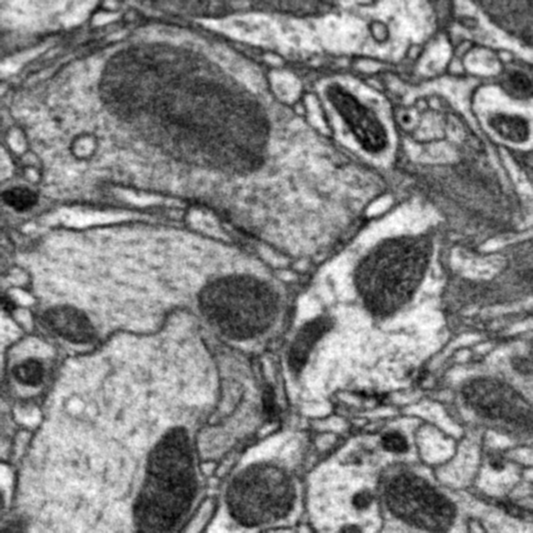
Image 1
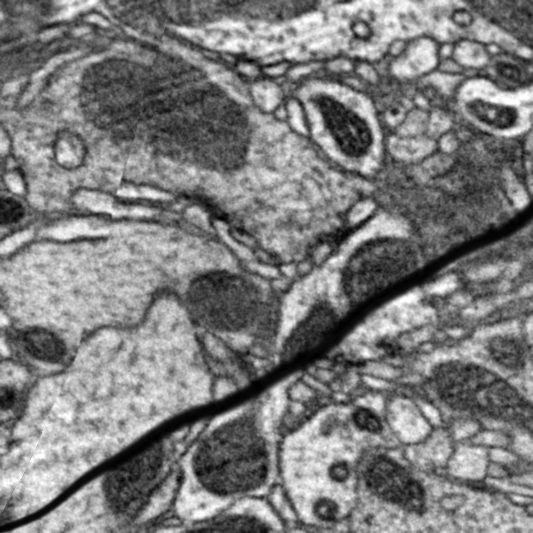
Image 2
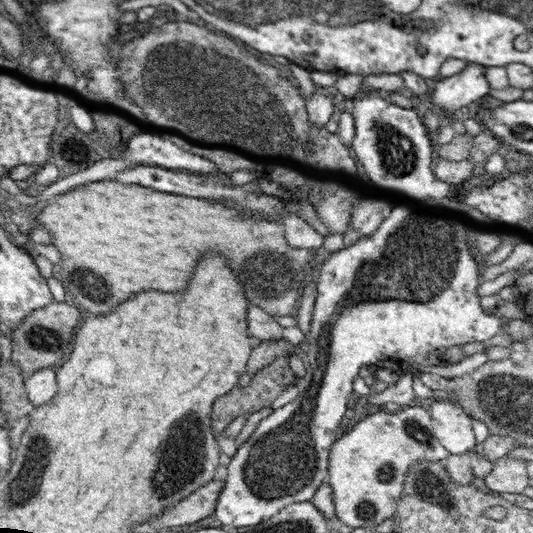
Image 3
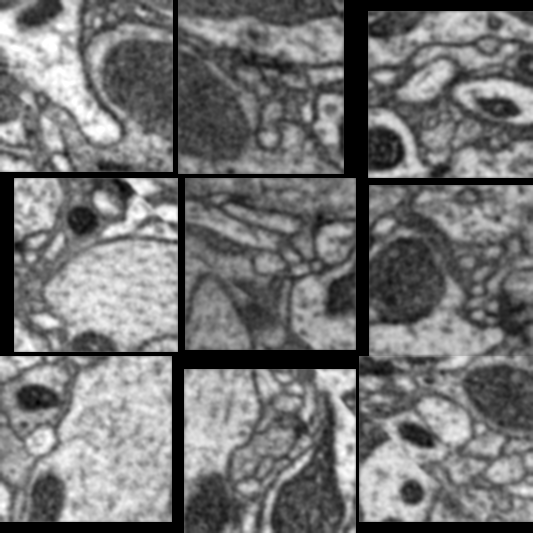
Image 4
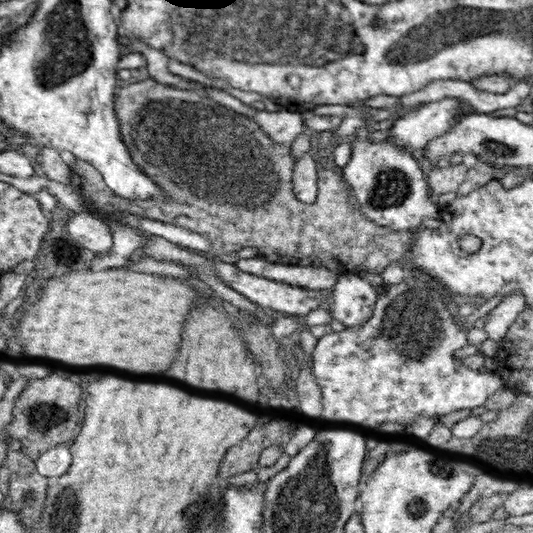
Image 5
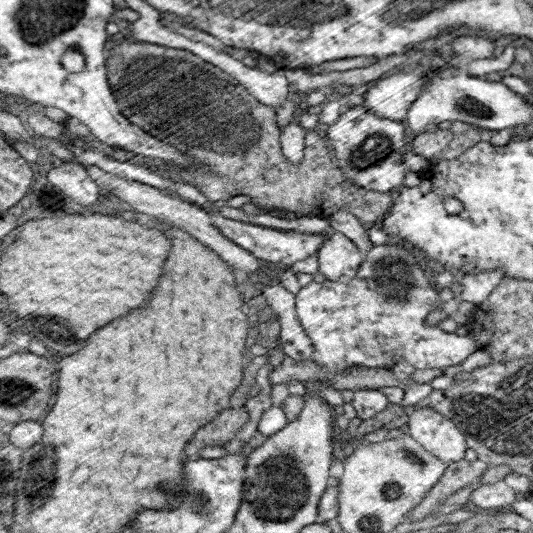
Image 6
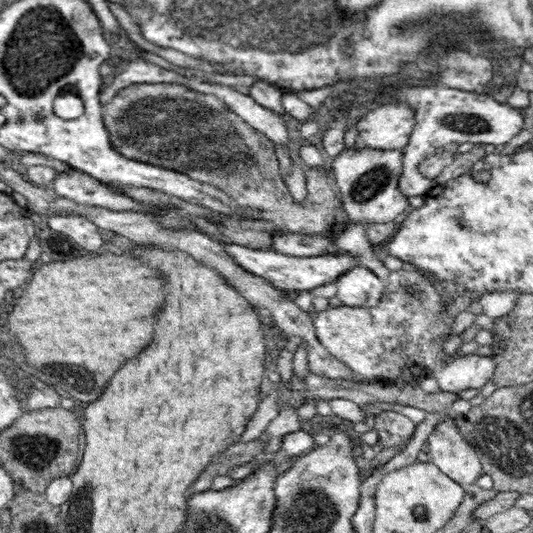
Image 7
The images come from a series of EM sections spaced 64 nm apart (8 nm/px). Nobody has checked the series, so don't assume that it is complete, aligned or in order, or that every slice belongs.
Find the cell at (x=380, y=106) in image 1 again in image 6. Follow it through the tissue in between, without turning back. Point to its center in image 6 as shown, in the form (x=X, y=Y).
(x=371, y=149)

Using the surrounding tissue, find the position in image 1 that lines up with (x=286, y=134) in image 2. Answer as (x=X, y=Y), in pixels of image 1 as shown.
(x=308, y=129)

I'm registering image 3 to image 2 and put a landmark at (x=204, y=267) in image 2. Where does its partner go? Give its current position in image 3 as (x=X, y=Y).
(x=251, y=243)

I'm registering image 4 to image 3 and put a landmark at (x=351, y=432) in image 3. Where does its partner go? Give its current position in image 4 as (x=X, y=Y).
(x=364, y=454)

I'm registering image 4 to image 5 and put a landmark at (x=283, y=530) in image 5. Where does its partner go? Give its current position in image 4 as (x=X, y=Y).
(x=290, y=529)

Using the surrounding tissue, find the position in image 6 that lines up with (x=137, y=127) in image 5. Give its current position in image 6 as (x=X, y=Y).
(x=122, y=79)

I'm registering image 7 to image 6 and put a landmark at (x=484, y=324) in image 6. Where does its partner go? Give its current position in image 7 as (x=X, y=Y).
(x=509, y=341)

